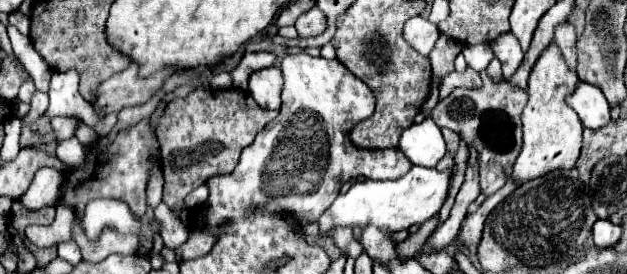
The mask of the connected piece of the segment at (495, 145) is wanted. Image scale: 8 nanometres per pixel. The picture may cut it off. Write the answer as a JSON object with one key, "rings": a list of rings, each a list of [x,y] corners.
{"rings":[[[481,72],[481,78],[483,86],[475,92],[469,88],[457,88],[451,92],[445,102],[439,102],[431,110],[431,118],[439,128],[451,128],[457,134],[463,134],[465,142],[477,148],[481,164],[481,192],[491,196],[509,180],[513,162],[521,152],[521,112],[527,104],[527,94],[509,82],[493,84],[487,72]]]}

